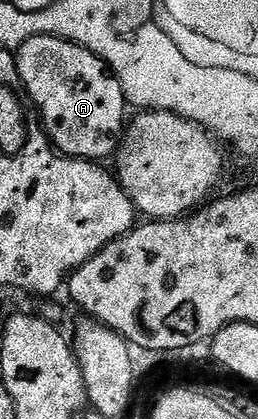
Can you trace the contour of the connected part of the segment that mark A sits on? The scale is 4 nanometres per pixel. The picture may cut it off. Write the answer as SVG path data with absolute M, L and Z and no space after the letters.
M37 35L24 41L17 48L18 78L21 86L26 86L29 102L36 108L42 126L46 128L46 136L55 148L63 155L71 155L73 159L88 159L91 161L106 161L115 154L122 142L124 124L127 122L126 106L128 100L122 84L110 72L106 62L96 53L84 49L79 43L74 43L69 37L61 35Z

